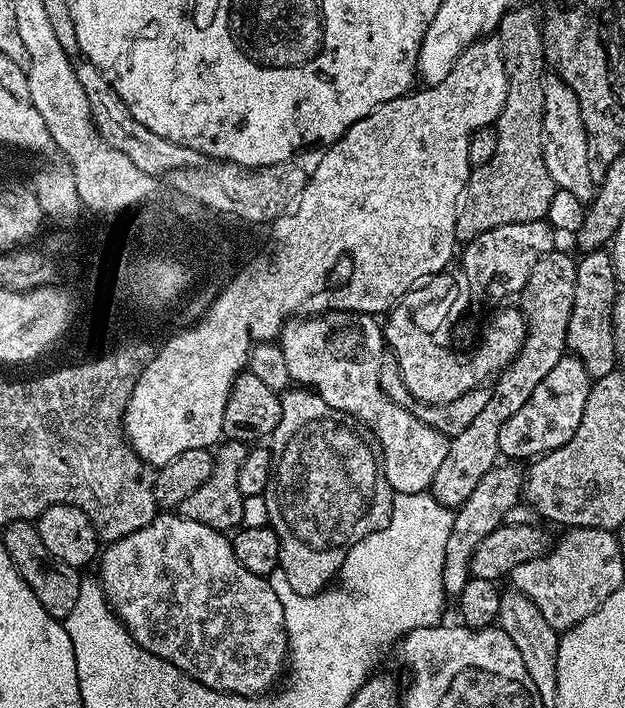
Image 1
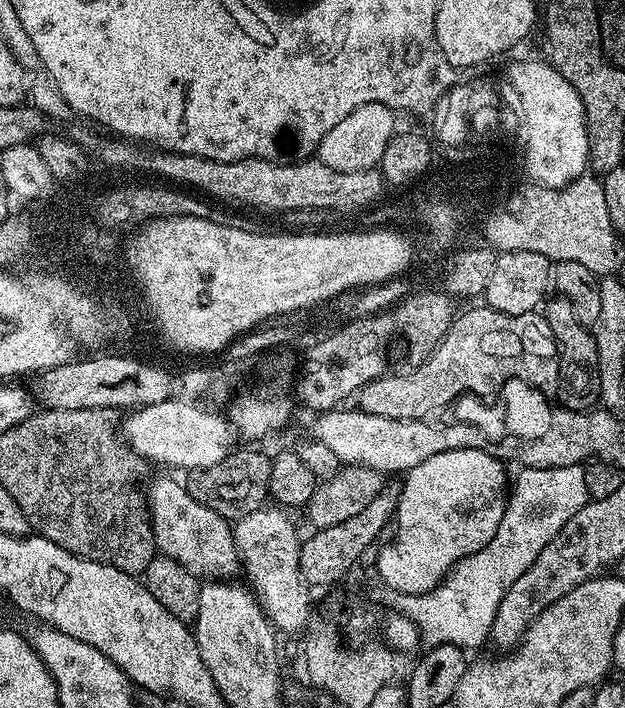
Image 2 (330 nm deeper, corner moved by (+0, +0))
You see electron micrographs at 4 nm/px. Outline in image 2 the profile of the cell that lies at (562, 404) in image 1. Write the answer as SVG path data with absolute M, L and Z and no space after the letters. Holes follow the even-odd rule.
M557 295L555 299L550 302L548 300L543 305L542 314L550 326L550 334L554 338L557 354L560 356L558 400L570 412L583 412L591 409L600 398L598 346L593 329L587 324L578 322L578 314L574 314L574 306L570 306L570 302L564 296Z

